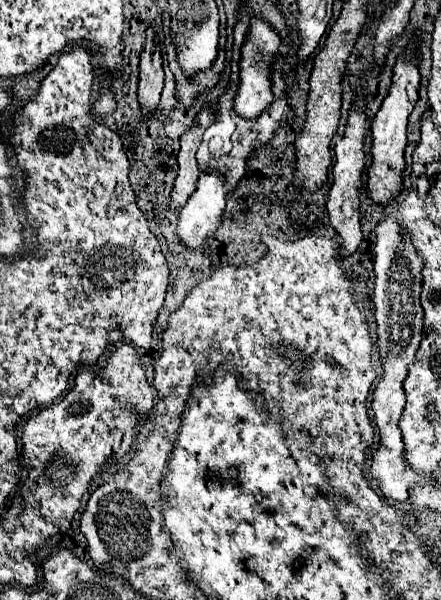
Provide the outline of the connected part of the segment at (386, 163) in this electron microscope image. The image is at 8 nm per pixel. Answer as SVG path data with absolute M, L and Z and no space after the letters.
M410 50L410 54L406 56L406 60L400 60L396 64L394 70L394 78L392 78L392 90L388 94L388 98L384 100L382 108L378 110L378 114L372 120L372 166L368 168L368 180L366 180L366 190L368 190L368 198L376 204L376 206L386 206L390 200L394 200L402 186L402 172L404 172L404 148L406 148L406 126L408 126L408 116L418 100L418 88L420 88L420 72L412 62L412 54L416 50Z

